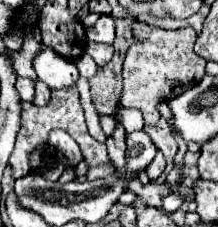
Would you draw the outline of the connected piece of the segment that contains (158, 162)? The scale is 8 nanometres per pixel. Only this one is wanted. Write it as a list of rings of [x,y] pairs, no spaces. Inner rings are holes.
[[[157,152],[155,162],[151,162],[151,166],[149,166],[149,170],[147,170],[149,180],[157,180],[157,178],[163,174],[163,170],[165,170],[165,158],[163,158],[161,152]]]

